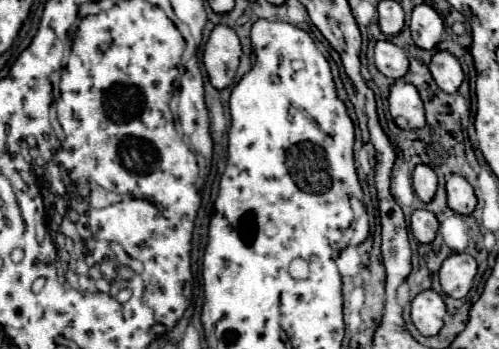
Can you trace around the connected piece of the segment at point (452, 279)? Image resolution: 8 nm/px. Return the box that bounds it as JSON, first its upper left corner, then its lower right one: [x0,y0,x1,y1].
[439,253,477,299]

